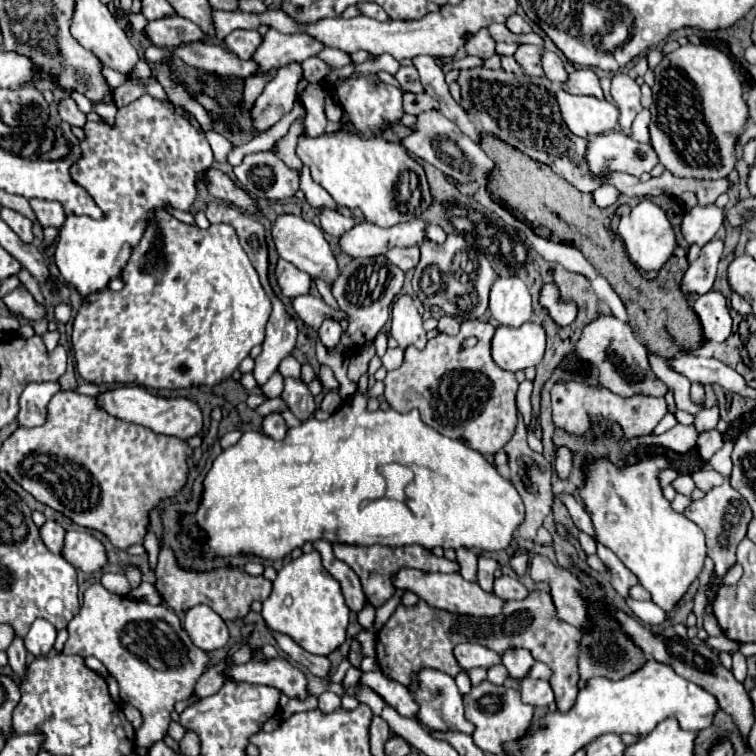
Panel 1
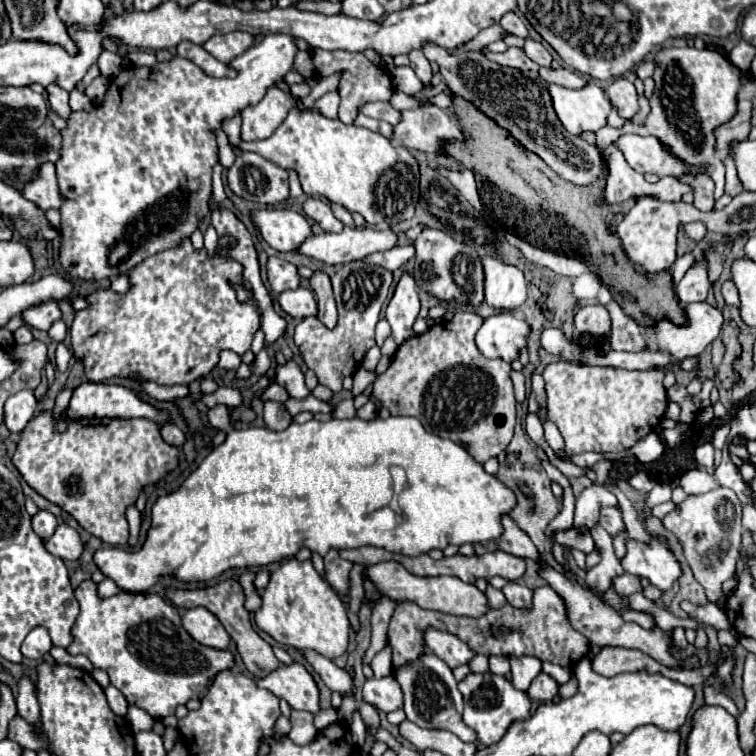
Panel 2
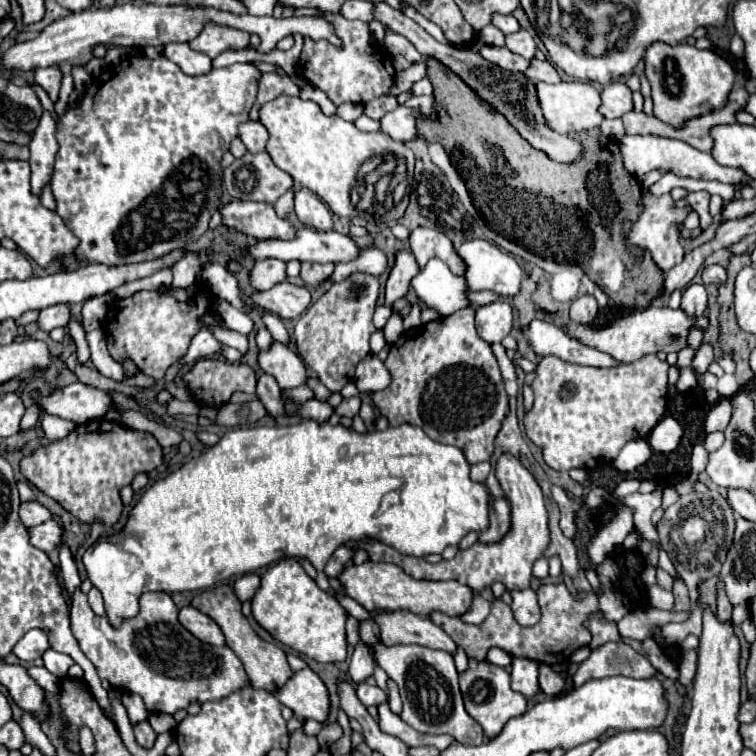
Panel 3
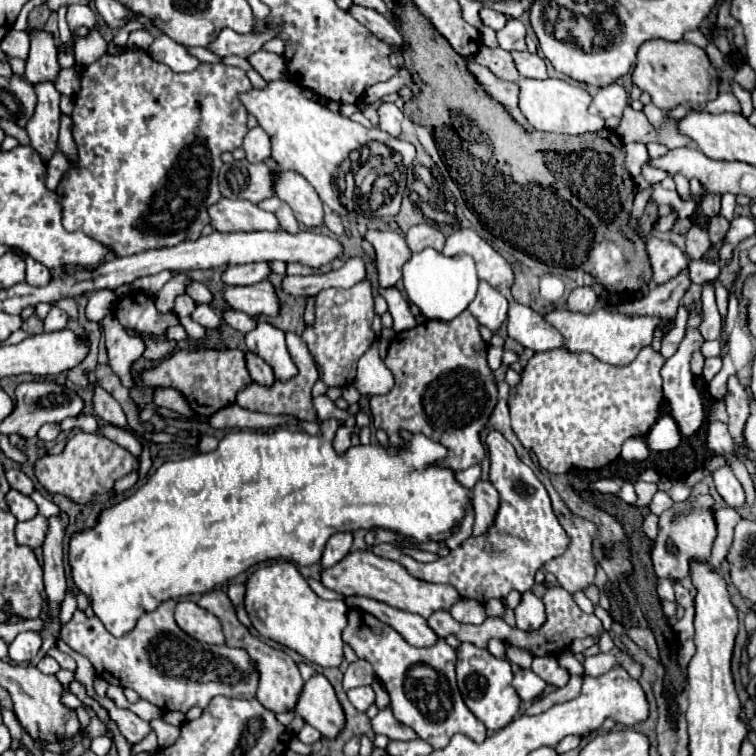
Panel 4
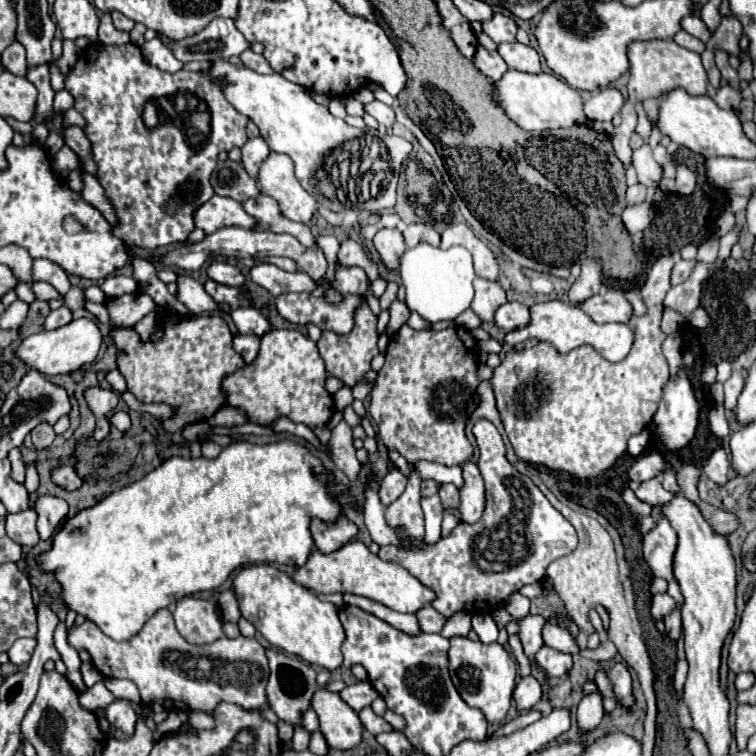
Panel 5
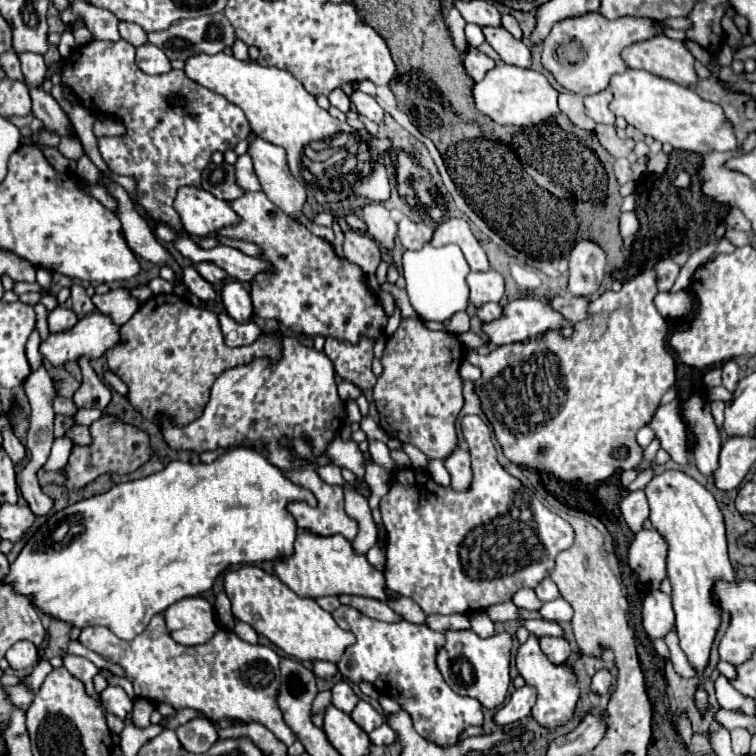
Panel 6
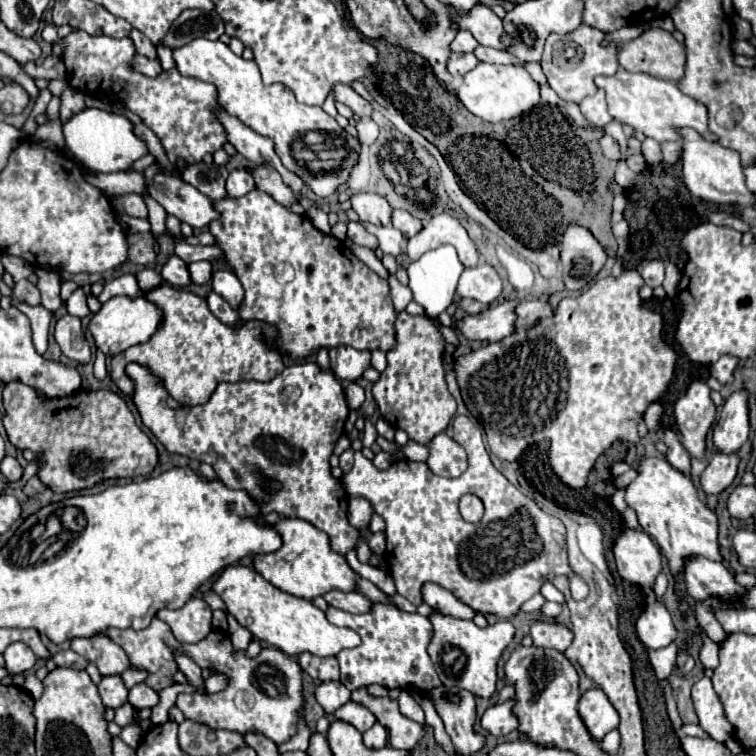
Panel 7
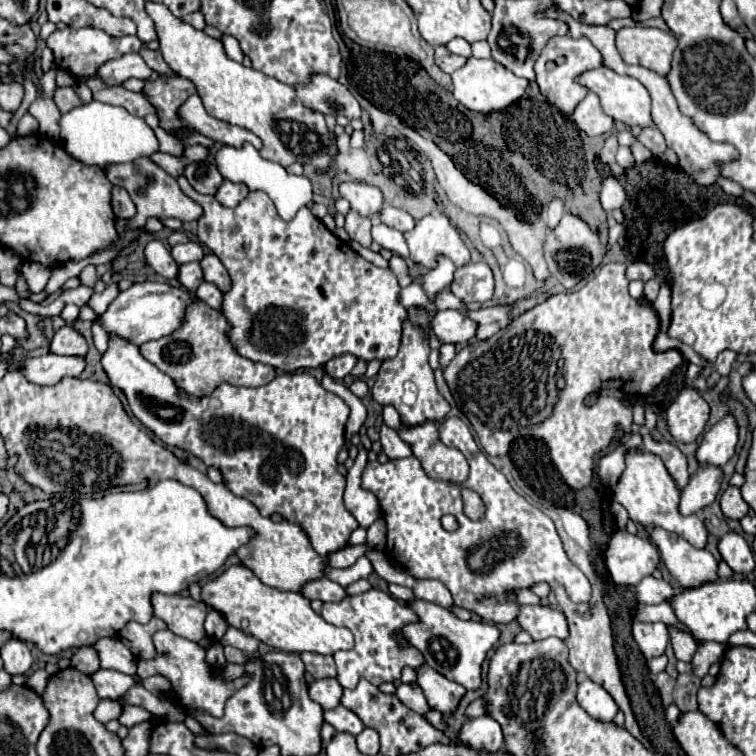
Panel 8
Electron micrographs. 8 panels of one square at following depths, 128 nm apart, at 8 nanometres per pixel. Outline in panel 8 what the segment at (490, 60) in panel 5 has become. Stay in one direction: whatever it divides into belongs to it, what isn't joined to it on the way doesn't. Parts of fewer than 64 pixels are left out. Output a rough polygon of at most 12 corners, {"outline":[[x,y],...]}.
{"outline":[[436,46],[434,60],[446,74],[466,62],[466,58],[448,52],[446,46]]}

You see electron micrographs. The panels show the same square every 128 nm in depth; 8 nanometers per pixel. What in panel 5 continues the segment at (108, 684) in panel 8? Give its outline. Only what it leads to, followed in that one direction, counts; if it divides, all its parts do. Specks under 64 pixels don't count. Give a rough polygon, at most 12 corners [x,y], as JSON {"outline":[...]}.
{"outline":[[124,698],[106,706],[106,718],[132,736],[136,712]]}

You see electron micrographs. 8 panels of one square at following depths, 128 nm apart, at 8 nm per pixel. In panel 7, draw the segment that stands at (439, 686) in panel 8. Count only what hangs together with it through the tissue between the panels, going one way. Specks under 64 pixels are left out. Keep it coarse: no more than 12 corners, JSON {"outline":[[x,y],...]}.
{"outline":[[448,688],[460,704],[432,700],[454,748],[472,754],[484,738],[472,730],[476,718],[474,696],[462,688]]}

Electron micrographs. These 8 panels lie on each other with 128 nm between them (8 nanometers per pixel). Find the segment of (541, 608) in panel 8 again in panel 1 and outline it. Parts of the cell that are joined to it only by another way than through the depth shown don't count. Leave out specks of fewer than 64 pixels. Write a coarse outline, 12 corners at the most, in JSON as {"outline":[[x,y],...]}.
{"outline":[[524,678],[522,700],[532,706],[548,706],[554,692],[546,680]]}

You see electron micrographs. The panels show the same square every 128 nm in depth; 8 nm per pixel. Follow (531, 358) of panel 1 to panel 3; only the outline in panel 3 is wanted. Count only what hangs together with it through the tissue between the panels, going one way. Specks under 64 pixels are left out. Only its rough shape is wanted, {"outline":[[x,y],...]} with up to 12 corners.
{"outline":[[506,300],[476,308],[478,334],[502,342],[512,328]]}

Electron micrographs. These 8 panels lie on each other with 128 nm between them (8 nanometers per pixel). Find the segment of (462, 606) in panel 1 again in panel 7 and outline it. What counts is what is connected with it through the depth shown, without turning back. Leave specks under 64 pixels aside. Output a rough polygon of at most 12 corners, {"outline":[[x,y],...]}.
{"outline":[[282,518],[282,546],[254,556],[272,586],[306,600],[354,590],[328,536]]}

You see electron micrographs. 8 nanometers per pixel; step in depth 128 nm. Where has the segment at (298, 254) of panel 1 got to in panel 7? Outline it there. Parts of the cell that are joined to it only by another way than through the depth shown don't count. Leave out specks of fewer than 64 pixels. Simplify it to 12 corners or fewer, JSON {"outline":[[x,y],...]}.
{"outline":[[158,172],[148,192],[168,214],[206,228],[212,200],[180,178]]}

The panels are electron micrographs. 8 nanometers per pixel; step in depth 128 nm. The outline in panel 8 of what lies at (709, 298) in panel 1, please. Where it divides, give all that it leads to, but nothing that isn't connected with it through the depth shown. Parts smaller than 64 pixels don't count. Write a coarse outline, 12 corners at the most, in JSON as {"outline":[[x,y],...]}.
{"outline":[[458,310],[436,312],[430,328],[442,344],[468,342],[476,324]]}

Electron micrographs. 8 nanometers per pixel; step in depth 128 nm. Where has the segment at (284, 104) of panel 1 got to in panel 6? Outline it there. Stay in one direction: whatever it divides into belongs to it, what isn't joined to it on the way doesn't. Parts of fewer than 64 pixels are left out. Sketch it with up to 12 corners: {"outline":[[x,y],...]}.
{"outline":[[248,154],[234,164],[236,184],[244,190],[262,190]]}

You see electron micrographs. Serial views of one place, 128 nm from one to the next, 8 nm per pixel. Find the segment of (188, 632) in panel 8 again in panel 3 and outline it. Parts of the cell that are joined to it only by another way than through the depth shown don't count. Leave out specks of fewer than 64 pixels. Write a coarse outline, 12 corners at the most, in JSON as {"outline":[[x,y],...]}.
{"outline":[[184,606],[178,620],[200,642],[226,644],[220,626],[198,608]]}

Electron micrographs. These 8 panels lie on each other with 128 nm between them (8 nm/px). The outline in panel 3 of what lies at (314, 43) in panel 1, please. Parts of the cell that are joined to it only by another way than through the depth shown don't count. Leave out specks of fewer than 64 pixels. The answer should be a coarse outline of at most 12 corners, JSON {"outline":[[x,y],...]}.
{"outline":[[248,62],[108,66],[58,122],[76,258],[196,242]]}

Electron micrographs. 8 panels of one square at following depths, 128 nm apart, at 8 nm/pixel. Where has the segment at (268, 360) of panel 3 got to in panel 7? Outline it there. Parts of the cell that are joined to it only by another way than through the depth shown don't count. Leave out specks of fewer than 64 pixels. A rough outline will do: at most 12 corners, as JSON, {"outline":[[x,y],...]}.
{"outline":[[228,268],[214,270],[212,288],[236,310],[244,298],[240,280]]}

